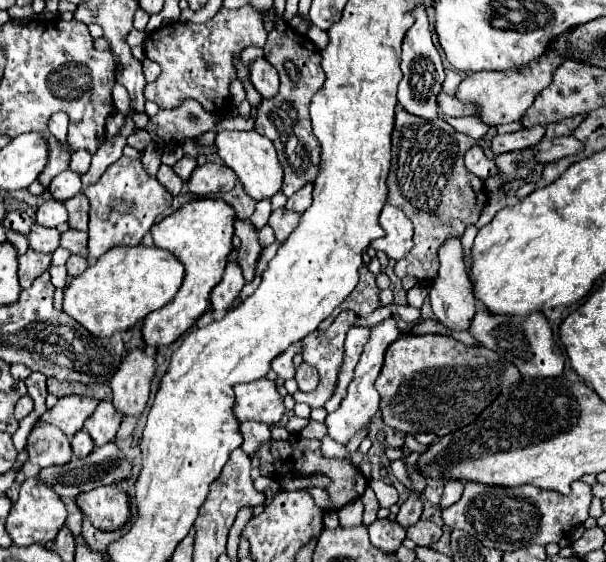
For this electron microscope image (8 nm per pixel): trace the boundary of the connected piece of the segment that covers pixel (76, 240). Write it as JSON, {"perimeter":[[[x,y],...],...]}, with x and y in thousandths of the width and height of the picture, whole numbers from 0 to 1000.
{"perimeter":[[[111,409],[101,416],[101,438],[107,445],[114,445],[117,452],[137,456],[144,459],[144,413],[130,413],[130,409]]]}

